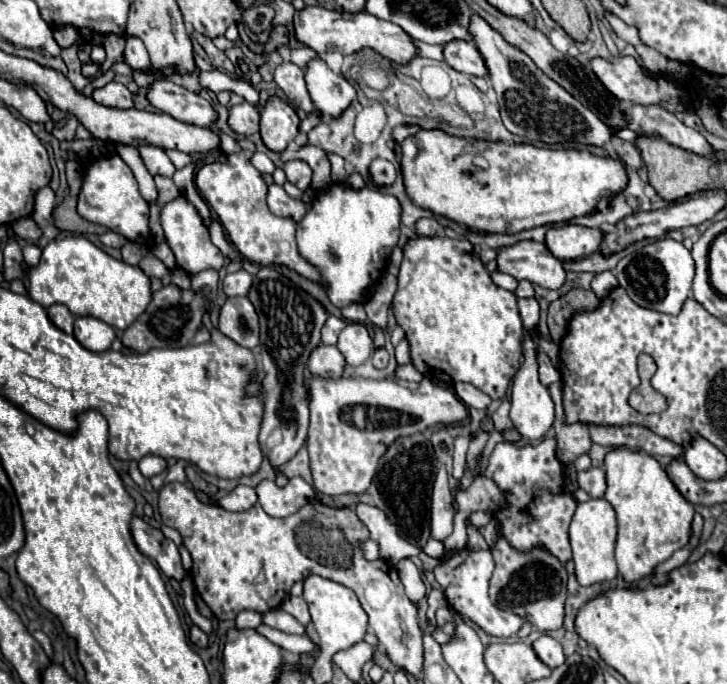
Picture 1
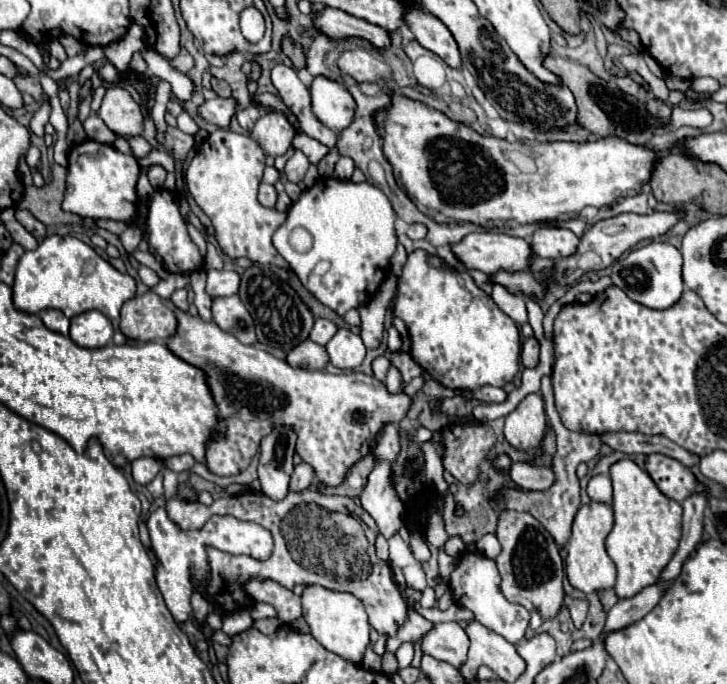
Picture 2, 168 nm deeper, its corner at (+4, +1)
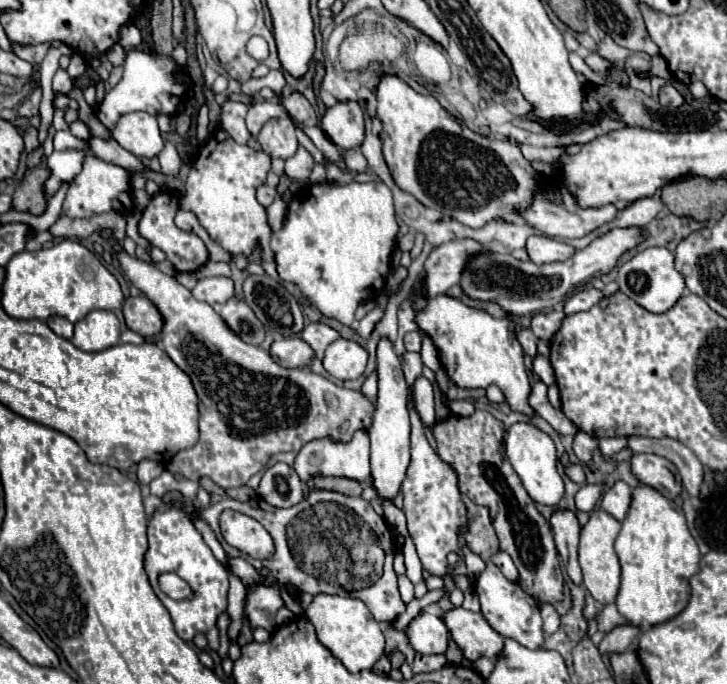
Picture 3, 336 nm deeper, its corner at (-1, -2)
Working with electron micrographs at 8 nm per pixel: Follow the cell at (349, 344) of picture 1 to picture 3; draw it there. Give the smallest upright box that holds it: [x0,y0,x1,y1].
[322,338,368,380]

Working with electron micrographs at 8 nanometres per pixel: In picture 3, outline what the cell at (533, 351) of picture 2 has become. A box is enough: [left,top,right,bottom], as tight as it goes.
[516,328,538,356]

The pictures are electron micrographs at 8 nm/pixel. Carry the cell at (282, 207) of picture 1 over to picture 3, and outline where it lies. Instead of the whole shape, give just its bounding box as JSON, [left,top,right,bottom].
[256,184,276,208]

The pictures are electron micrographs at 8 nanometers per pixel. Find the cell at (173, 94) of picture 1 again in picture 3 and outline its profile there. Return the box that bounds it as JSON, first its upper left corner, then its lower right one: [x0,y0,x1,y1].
[222,100,252,144]

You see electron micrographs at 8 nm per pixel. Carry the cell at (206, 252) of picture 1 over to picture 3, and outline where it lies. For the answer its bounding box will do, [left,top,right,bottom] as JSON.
[138,192,208,272]

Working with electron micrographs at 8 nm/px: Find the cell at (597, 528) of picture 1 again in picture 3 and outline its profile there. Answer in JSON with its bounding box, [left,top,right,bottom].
[580,508,622,604]

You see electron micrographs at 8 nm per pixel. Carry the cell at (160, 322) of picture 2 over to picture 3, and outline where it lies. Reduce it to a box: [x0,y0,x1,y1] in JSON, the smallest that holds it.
[122,296,162,338]

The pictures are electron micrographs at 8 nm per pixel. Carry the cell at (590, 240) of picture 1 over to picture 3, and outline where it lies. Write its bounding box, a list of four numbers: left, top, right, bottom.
[526,236,574,266]

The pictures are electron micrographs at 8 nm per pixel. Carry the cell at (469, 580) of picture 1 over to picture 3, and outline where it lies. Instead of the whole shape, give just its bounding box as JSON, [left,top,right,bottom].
[474,562,544,650]

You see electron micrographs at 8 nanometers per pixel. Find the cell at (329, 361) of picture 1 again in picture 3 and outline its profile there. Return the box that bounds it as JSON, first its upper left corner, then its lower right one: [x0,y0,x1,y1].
[270,336,314,368]

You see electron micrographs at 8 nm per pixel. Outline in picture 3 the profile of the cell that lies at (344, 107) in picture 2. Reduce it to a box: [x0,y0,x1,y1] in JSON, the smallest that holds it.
[320,102,364,150]

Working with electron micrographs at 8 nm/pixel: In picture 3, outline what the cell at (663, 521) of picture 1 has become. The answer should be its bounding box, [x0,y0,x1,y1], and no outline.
[616,484,700,630]

